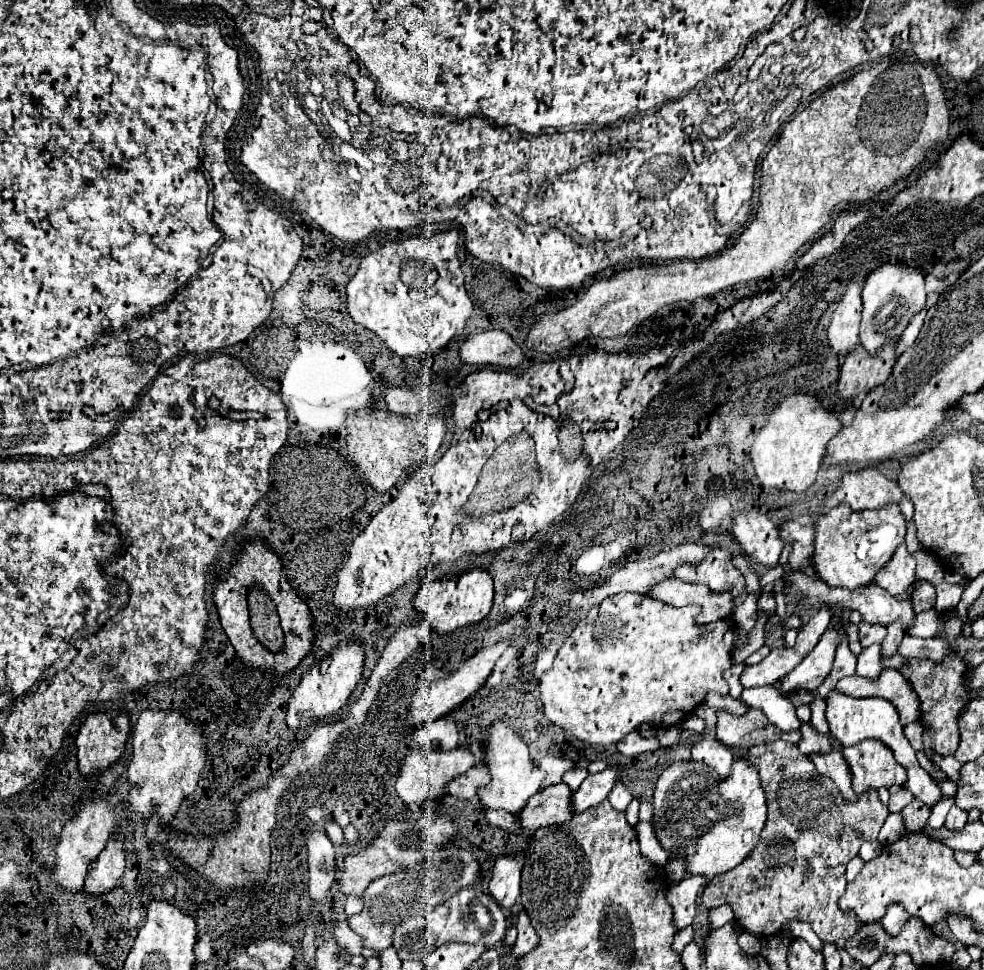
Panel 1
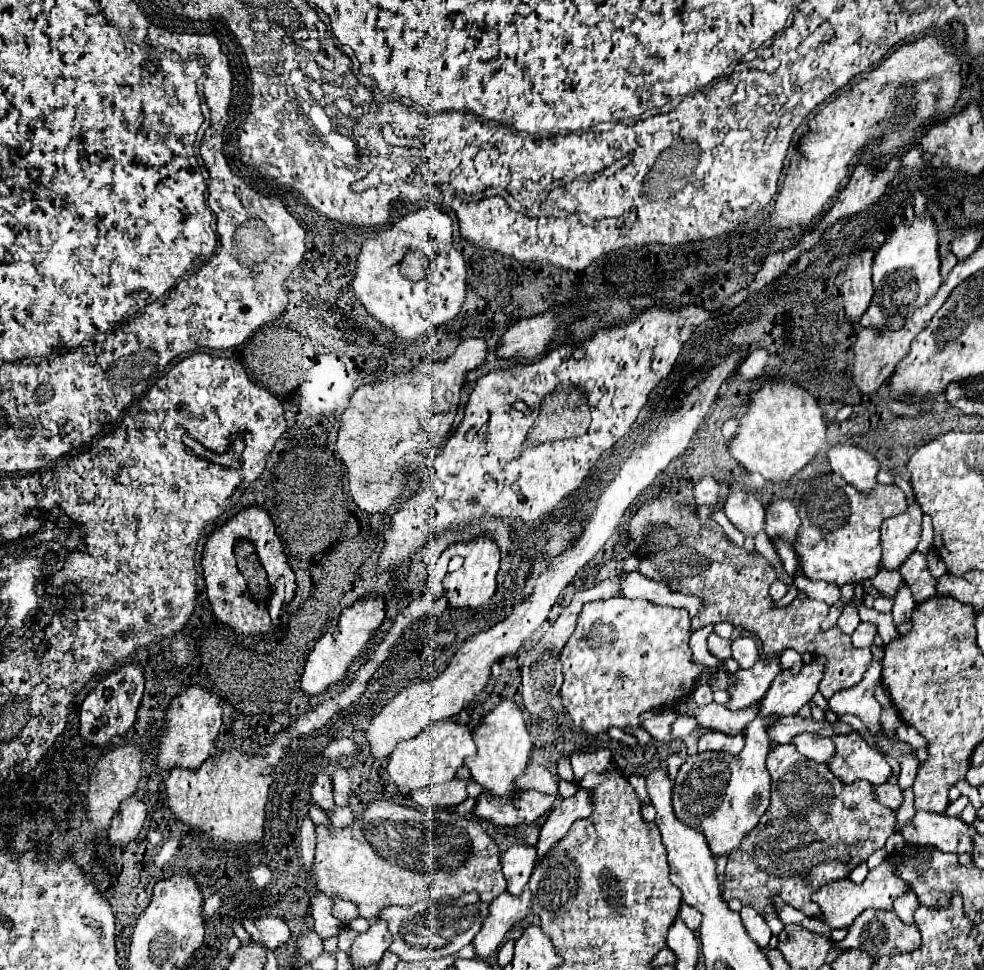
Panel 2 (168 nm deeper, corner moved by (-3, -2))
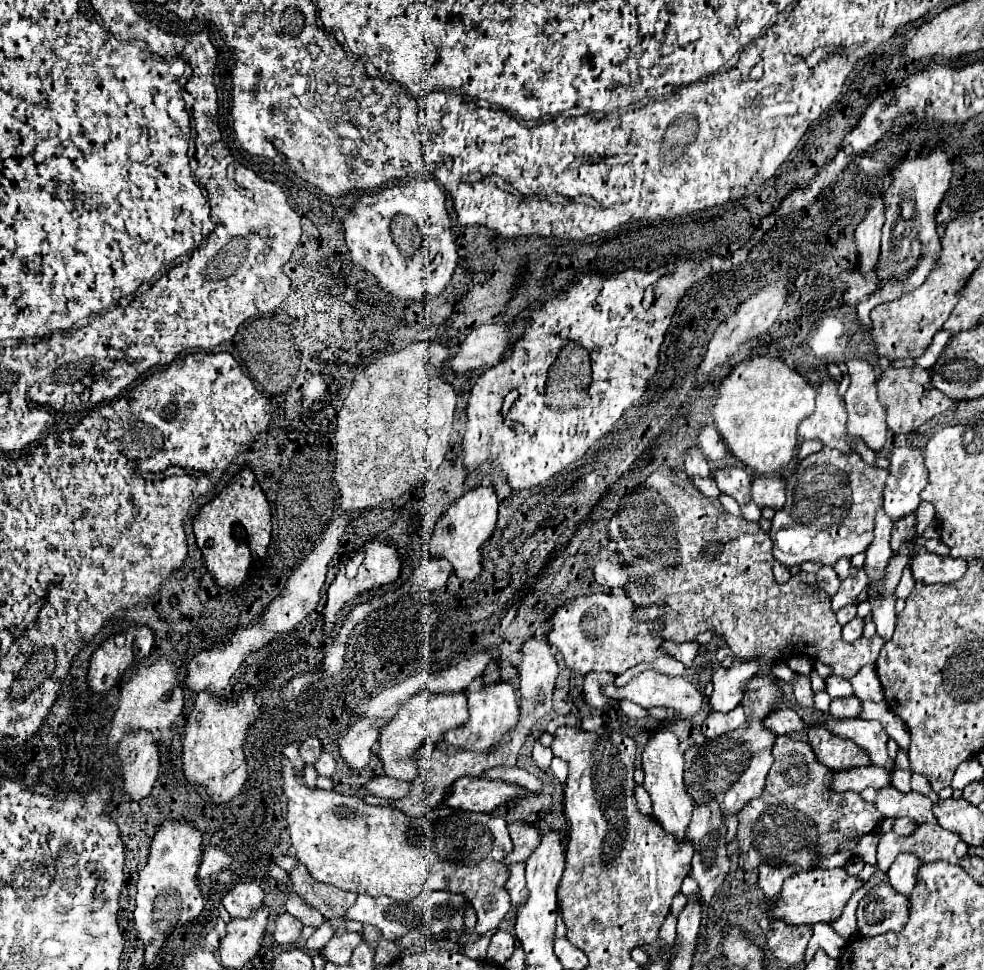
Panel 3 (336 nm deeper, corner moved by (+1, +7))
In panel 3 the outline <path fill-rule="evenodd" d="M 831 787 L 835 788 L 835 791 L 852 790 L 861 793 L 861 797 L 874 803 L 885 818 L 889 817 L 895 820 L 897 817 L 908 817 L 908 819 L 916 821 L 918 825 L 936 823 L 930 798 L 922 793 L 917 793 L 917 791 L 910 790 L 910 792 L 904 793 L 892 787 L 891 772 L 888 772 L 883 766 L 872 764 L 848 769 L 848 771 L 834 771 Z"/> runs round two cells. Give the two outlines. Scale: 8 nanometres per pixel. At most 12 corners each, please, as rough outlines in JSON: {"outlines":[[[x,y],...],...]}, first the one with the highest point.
{"outlines":[[[879,765],[834,771],[835,791],[883,789],[891,772]],[[890,785],[865,789],[885,818],[936,823],[930,798]]]}

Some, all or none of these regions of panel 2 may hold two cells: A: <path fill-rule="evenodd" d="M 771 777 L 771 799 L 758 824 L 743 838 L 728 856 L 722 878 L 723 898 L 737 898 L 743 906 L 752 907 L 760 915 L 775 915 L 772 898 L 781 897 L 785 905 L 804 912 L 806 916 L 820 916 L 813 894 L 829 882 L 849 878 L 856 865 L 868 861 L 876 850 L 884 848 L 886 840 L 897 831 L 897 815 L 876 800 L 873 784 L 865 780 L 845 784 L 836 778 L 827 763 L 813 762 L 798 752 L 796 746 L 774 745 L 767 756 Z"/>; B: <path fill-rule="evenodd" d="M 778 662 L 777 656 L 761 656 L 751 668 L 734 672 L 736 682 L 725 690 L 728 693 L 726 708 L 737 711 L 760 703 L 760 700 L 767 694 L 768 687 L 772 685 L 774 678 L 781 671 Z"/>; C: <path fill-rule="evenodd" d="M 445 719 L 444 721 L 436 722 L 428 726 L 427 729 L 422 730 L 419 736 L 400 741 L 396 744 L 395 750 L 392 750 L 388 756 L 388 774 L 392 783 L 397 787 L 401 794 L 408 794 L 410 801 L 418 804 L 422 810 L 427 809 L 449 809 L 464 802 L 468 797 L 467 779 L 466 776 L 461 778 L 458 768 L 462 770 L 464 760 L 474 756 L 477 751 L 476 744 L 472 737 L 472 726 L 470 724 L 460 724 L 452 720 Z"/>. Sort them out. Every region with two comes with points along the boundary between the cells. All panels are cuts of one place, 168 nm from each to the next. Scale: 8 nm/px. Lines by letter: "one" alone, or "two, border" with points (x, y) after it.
A: one
B: one
C: two, border (459, 775), (448, 781), (420, 787), (407, 793)

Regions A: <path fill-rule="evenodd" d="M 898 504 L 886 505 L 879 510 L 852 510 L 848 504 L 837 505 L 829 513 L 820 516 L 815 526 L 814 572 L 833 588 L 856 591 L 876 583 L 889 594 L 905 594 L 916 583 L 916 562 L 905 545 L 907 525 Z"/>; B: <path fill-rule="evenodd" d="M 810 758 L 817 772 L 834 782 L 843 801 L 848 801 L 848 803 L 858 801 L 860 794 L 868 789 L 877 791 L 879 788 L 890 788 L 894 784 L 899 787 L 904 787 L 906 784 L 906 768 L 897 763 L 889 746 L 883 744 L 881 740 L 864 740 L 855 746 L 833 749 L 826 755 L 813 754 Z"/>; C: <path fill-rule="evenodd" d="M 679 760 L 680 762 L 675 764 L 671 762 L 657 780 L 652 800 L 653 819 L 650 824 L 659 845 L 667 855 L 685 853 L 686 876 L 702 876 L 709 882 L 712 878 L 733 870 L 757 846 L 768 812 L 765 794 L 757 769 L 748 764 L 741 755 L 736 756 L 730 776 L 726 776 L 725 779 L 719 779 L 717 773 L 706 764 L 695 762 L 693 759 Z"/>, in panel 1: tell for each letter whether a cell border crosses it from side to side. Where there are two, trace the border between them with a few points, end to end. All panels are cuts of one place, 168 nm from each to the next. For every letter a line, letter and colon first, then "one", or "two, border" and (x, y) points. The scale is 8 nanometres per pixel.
A: two, border (904, 543), (892, 554), (892, 558), (876, 574), (874, 582)
B: two, border (839, 749), (852, 775), (851, 786), (859, 795)
C: one

